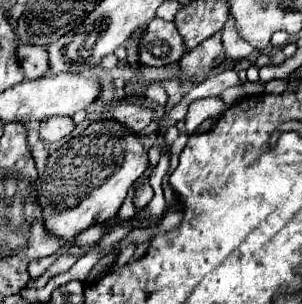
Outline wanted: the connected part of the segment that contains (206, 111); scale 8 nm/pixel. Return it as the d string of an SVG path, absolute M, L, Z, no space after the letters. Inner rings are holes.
M218 97L192 101L188 107L188 113L186 113L186 119L184 119L188 133L194 133L194 129L206 119L218 119L224 111L226 111L226 103Z

